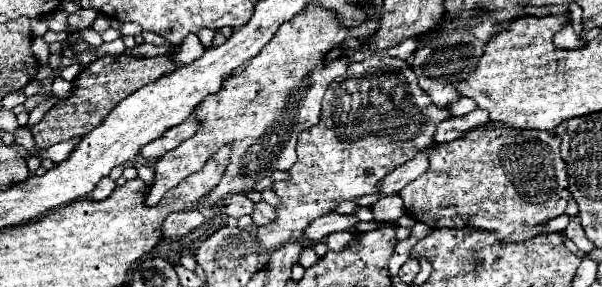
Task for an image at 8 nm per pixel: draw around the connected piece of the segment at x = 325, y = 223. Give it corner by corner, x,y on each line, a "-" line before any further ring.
329,212
317,220
311,222
311,226
303,232
303,236
307,240
323,240
325,236
329,236
331,232
339,232
339,230
347,230
351,234
357,234
355,232
355,224
357,224
357,216
353,214
337,214
337,212

